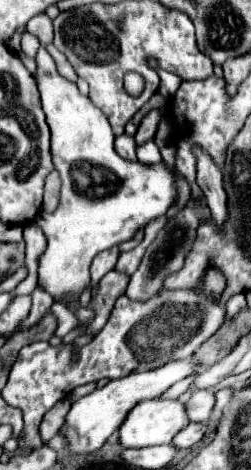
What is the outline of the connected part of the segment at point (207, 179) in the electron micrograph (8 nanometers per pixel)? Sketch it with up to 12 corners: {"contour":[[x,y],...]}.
{"contour":[[192,146],[196,180],[220,228],[226,222],[222,170],[208,152]]}

